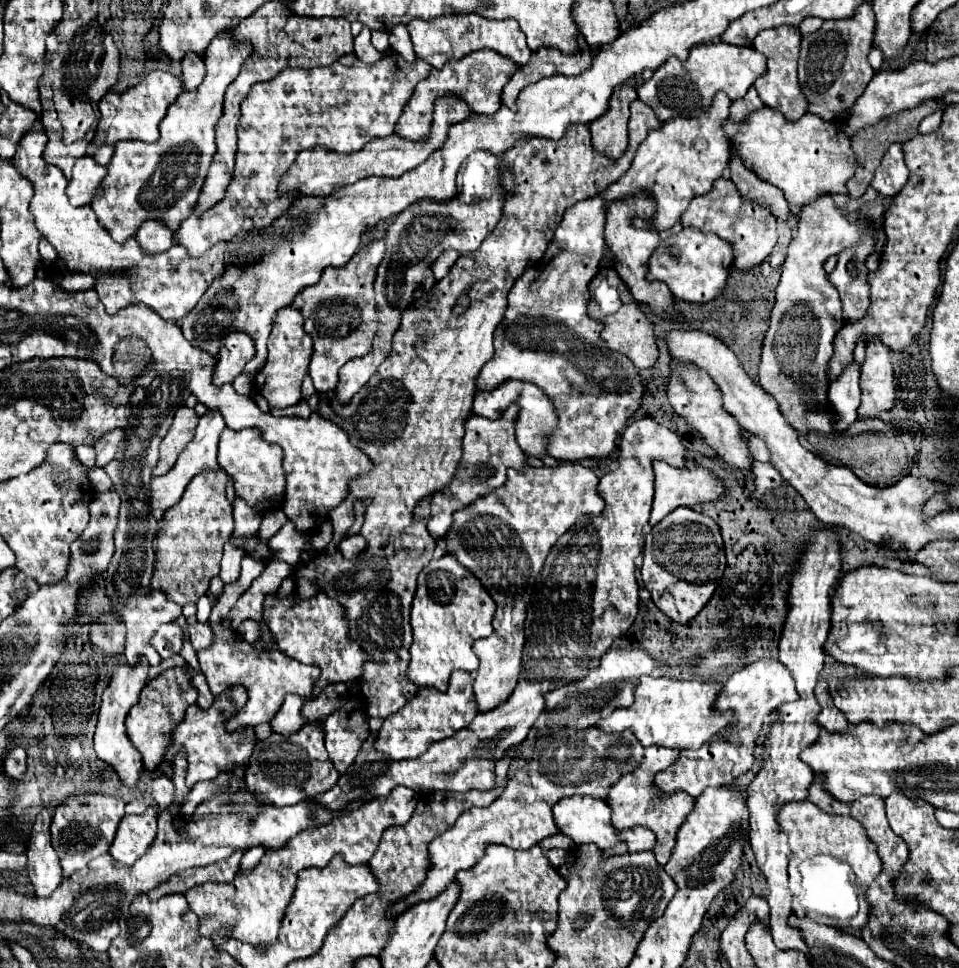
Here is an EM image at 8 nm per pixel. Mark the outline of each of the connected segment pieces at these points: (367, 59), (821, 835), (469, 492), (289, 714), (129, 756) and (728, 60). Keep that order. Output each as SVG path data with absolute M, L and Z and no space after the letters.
M364 26L357 36L357 39L354 39L354 54L361 62L365 62L365 64L375 64L377 60L381 60L381 58L393 54L391 48L387 48L385 52L375 50L374 46L371 44L370 36L371 30Z
M809 800L783 804L777 812L777 822L781 832L787 834L791 848L787 870L792 913L833 928L861 930L869 914L865 890L881 872L877 848L865 838L861 824L851 816L825 814L811 806Z
M509 406L509 410L505 410L505 416L501 416L499 420L489 420L489 418L481 418L473 414L467 418L465 436L463 436L463 456L453 482L445 490L421 500L413 512L419 520L427 524L427 530L435 540L445 538L447 532L451 530L453 526L451 512L463 510L469 504L473 504L477 498L493 492L497 486L503 486L507 480L507 468L523 470L525 466L523 450L519 448L515 440L517 414L519 414L517 406Z
M287 696L283 706L279 708L279 712L269 722L271 730L275 734L281 734L281 736L291 736L291 734L299 732L307 724L307 720L301 714L303 704L305 704L305 698L301 698L301 696Z
M145 658L135 668L131 668L129 664L121 664L113 670L113 680L103 692L103 702L101 702L97 730L95 730L95 754L97 754L97 758L101 762L105 762L107 766L111 766L117 772L119 780L129 788L137 786L139 776L143 774L143 760L141 760L141 754L135 750L135 746L131 744L131 740L127 736L125 716L129 714L131 706L135 706L139 702L139 694L145 686L147 670L149 670L149 664L145 662Z
M725 42L697 44L689 50L687 60L669 58L661 64L653 78L637 86L639 100L653 108L657 118L663 122L667 118L693 118L701 116L709 106L715 92L723 90L731 100L739 100L753 86L753 82L765 72L765 56L749 46L731 46Z

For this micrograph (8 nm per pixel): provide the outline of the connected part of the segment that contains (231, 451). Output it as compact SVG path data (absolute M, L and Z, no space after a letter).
M225 428L221 434L219 464L235 480L235 492L259 512L267 512L267 508L271 508L265 504L267 500L277 500L279 504L285 496L285 474L281 468L281 458L283 450L265 442L263 438L257 438L257 430L233 432Z

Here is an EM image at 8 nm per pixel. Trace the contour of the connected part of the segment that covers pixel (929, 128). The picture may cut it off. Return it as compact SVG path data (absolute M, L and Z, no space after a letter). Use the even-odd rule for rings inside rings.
M941 110L936 111L925 117L919 126L918 132L923 134L933 133L940 126L942 121L943 112Z

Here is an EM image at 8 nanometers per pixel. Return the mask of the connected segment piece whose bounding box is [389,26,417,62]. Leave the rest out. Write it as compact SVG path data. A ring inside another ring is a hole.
M395 26L395 30L391 30L389 34L391 38L391 48L395 48L399 52L399 56L403 56L407 62L415 62L415 54L413 54L413 46L409 42L409 32L405 26Z

